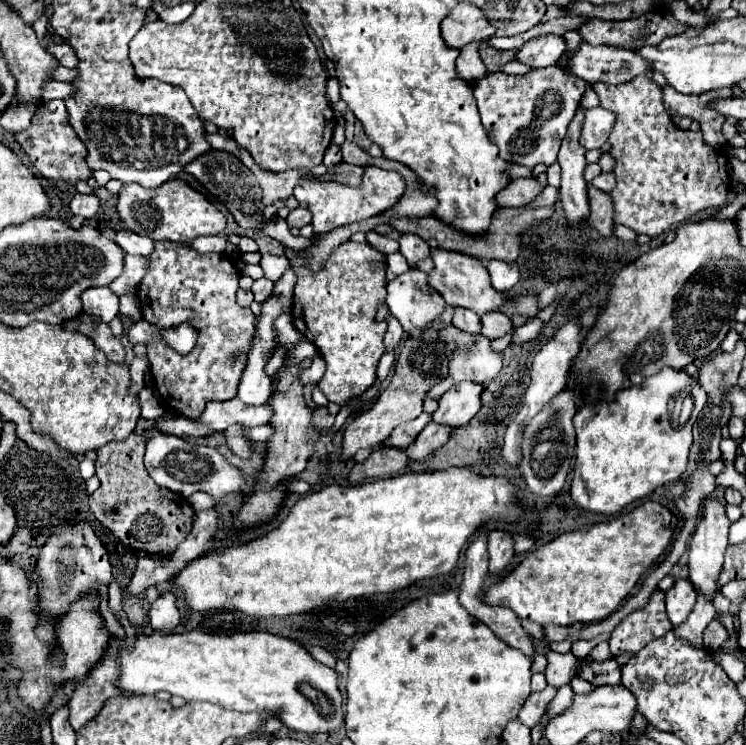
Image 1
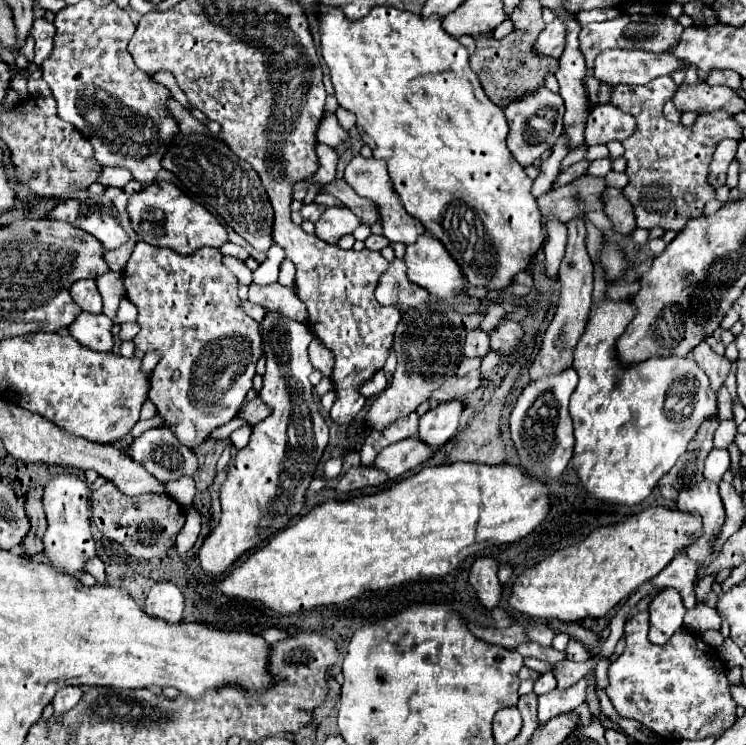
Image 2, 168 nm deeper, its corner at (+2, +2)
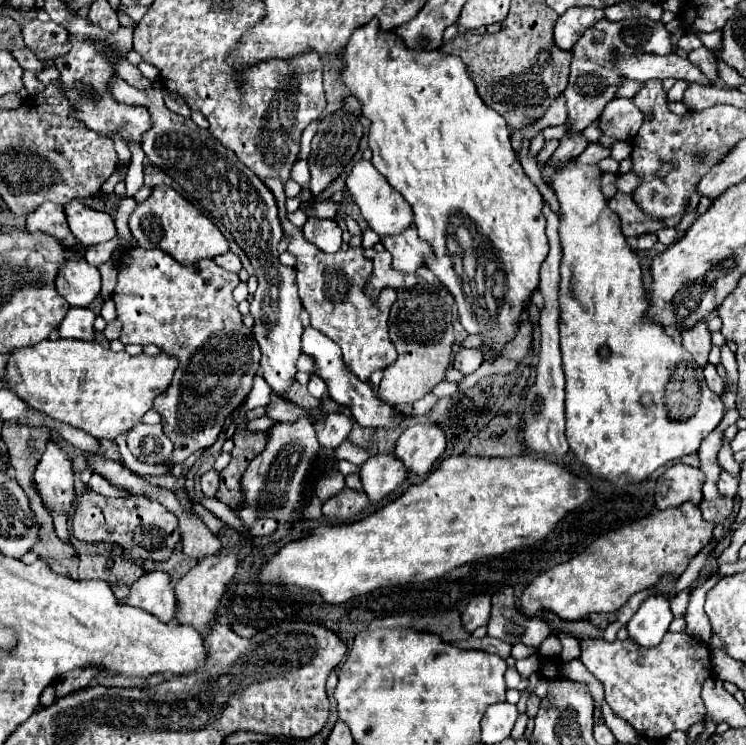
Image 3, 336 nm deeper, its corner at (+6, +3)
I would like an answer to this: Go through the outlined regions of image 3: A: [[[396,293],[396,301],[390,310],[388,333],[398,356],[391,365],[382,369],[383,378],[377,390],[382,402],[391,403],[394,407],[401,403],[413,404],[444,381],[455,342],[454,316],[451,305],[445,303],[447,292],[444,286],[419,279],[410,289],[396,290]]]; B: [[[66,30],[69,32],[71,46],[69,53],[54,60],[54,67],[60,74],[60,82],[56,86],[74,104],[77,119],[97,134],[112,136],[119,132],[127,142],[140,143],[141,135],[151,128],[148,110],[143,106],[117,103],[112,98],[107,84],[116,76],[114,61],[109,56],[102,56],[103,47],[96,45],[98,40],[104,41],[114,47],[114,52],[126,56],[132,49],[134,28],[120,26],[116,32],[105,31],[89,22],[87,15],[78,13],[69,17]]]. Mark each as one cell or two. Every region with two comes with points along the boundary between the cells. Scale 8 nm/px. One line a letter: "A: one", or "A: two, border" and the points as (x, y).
A: one
B: one

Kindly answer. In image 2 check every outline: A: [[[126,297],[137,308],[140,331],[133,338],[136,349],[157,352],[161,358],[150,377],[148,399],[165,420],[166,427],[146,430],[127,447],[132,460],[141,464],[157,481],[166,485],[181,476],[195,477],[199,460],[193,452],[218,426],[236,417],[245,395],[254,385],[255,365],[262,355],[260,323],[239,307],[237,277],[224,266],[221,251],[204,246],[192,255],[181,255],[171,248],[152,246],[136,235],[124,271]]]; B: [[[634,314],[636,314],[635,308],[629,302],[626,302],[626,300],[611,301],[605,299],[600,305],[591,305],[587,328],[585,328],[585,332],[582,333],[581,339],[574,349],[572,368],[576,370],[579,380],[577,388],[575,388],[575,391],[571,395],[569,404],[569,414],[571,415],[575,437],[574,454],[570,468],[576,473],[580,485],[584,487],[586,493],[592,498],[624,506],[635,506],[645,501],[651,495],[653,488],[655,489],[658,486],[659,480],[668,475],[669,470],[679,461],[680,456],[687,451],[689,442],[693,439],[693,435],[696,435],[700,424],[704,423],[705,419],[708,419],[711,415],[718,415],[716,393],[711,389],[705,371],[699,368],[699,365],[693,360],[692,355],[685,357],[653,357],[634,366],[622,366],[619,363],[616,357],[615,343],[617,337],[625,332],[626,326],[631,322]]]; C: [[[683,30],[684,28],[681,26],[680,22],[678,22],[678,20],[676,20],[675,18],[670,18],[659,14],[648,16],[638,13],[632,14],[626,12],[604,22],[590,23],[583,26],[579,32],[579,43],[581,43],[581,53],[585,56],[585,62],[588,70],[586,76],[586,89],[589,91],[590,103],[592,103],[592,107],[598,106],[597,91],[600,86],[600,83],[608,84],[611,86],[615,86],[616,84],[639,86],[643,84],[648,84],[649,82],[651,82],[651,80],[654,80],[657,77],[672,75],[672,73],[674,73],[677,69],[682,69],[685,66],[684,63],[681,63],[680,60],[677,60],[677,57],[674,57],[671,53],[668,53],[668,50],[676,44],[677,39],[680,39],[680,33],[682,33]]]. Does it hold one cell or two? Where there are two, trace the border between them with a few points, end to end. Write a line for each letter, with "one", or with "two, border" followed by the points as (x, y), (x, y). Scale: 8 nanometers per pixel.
A: two, border (166, 427), (180, 441), (192, 449)
B: one
C: two, border (667, 52), (619, 47), (605, 49), (594, 59), (592, 66), (592, 75), (599, 83)

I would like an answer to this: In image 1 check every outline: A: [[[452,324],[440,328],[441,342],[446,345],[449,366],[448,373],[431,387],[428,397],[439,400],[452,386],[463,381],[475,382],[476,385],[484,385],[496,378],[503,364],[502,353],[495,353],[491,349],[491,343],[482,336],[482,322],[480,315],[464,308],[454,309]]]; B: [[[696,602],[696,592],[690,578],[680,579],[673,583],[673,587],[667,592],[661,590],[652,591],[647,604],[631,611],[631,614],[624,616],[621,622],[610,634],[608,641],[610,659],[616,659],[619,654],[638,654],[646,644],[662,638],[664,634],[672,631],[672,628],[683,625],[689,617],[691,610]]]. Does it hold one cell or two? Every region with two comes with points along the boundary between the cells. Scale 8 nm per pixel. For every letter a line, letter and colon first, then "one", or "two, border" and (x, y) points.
A: two, border (450, 324), (464, 332), (481, 335)
B: two, border (664, 593), (663, 608), (667, 620), (673, 627)

